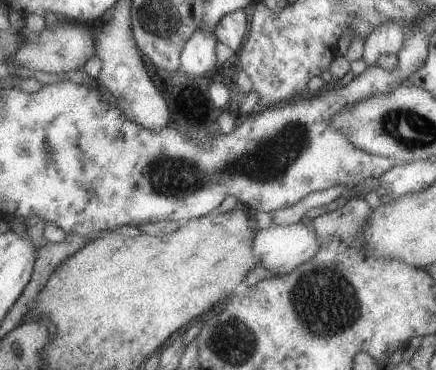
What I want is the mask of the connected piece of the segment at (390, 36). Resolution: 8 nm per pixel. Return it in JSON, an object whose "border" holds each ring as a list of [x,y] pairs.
{"border":[[[386,22],[375,29],[366,39],[363,60],[367,66],[378,66],[379,57],[394,54],[398,55],[404,47],[406,29],[399,25]]]}

